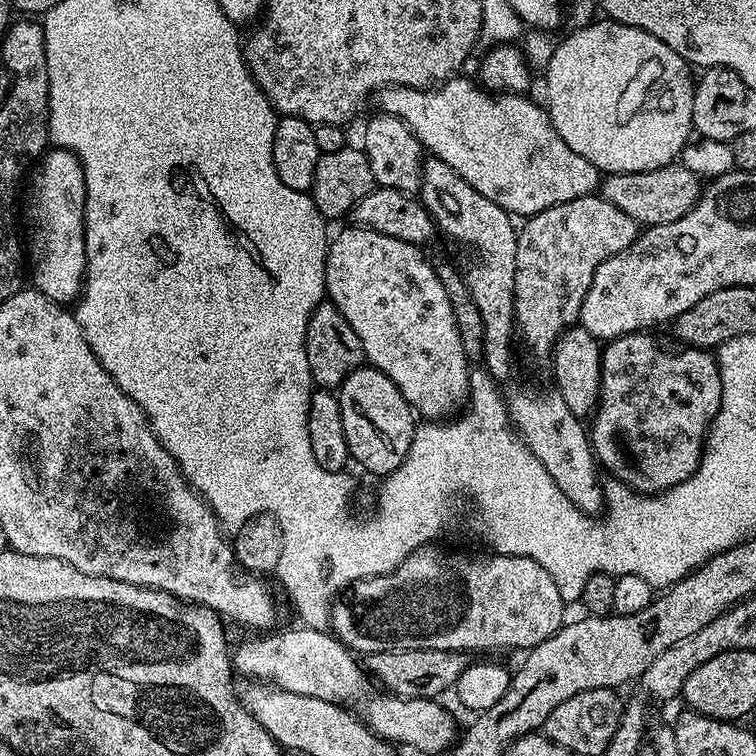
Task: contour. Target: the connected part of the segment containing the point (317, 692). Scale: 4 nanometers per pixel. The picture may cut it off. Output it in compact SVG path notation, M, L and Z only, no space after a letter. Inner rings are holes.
M295 626L288 628L285 632L273 631L271 634L260 634L257 640L252 640L244 649L238 652L238 664L248 672L253 672L253 677L267 682L269 685L286 690L290 694L306 694L314 698L322 698L326 702L343 704L349 709L358 713L359 719L367 724L371 732L391 742L393 745L409 744L412 748L417 748L420 752L440 752L451 749L458 739L458 728L452 721L452 716L439 703L436 698L425 698L422 696L394 696L385 694L383 691L374 689L373 681L369 673L365 671L355 655L345 648L331 631L319 628L306 628Z

